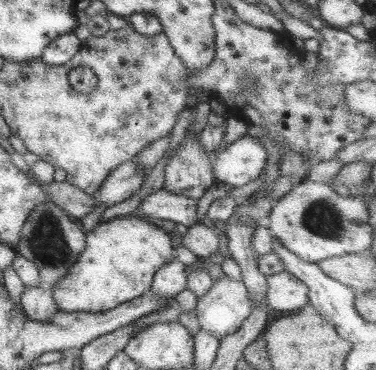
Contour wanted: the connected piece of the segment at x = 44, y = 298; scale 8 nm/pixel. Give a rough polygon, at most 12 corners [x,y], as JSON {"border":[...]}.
{"border":[[49,286],[26,287],[23,311],[49,321],[59,310]]}

